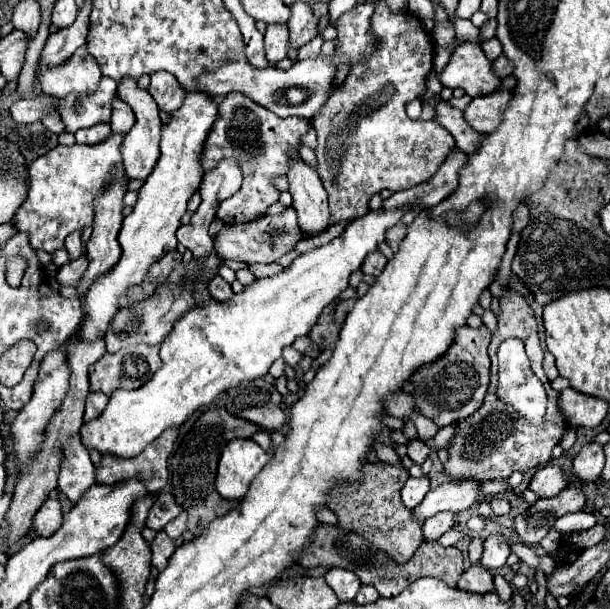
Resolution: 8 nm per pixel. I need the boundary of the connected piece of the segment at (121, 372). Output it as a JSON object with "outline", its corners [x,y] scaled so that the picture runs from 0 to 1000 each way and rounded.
{"outline":[[[221,567],[192,580],[172,580],[146,603],[149,642],[182,649],[189,639],[228,639],[264,603],[261,567]]]}

